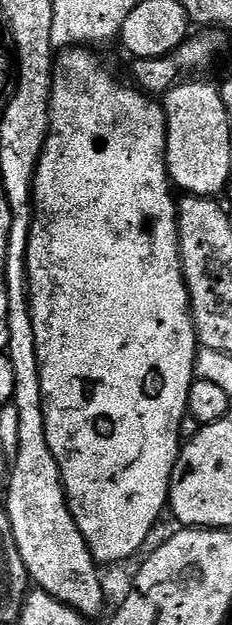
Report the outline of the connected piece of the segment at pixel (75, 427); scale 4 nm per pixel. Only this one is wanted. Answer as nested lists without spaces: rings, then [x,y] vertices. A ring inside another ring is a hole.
[[[75,46],[65,49],[54,61],[54,93],[50,96],[50,133],[46,137],[46,144],[42,147],[42,153],[38,159],[38,175],[34,178],[34,221],[30,227],[30,241],[26,251],[26,278],[30,286],[30,313],[32,314],[32,326],[36,330],[36,354],[40,366],[40,386],[42,387],[42,413],[44,414],[44,426],[48,434],[48,446],[60,466],[62,485],[66,488],[66,504],[70,508],[72,518],[84,534],[86,544],[90,553],[94,555],[99,565],[118,564],[129,556],[134,556],[146,544],[154,523],[165,513],[170,498],[170,479],[174,473],[174,467],[178,461],[180,451],[180,422],[188,414],[190,406],[190,391],[195,382],[194,363],[198,357],[199,342],[198,335],[194,329],[194,315],[190,312],[190,291],[186,285],[186,279],[182,273],[182,251],[178,245],[178,205],[176,203],[176,192],[172,187],[170,172],[166,169],[166,109],[161,103],[158,104],[153,95],[147,94],[129,83],[121,84],[114,80],[110,72],[102,65],[102,60],[97,56],[97,51],[86,46]]]

